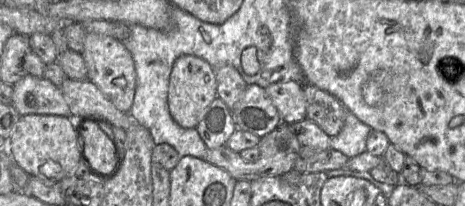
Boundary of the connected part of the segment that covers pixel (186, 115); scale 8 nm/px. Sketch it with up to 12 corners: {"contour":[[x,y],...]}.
{"contour":[[193,55],[175,59],[168,109],[195,128],[217,97],[215,69]]}

